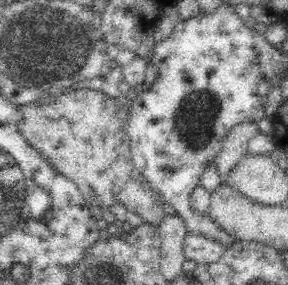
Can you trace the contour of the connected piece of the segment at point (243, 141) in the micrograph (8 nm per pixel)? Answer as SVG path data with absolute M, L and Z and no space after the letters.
M244 120L240 124L234 124L227 132L221 151L213 162L222 177L228 174L242 160L242 157L248 153L249 140L256 132L259 132L259 127L256 123L256 120Z

